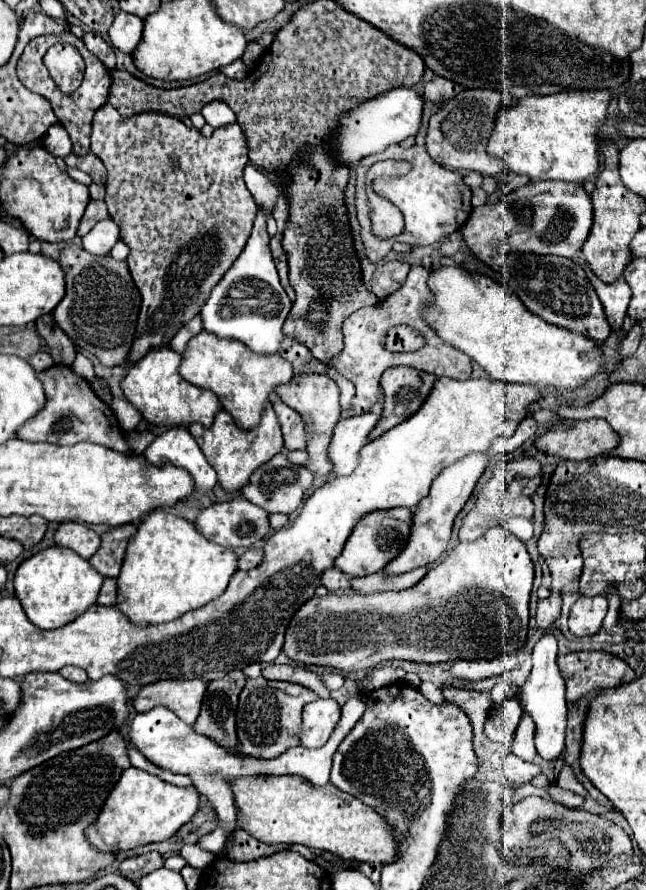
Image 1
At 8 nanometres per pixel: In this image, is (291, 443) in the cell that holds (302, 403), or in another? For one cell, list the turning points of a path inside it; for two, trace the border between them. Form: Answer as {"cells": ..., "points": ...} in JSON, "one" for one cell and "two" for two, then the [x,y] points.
{"cells":"two","points":[[281,400],[291,409],[297,411],[305,422],[307,434],[305,450]]}

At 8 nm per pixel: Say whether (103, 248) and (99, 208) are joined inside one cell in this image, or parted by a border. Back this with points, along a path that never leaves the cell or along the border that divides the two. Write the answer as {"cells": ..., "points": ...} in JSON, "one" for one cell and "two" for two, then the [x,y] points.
{"cells":"two","points":[[82,238],[99,221],[110,218]]}

